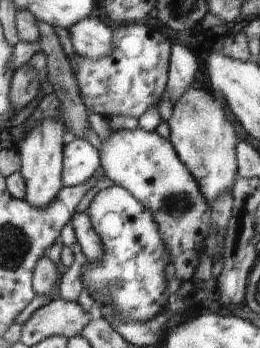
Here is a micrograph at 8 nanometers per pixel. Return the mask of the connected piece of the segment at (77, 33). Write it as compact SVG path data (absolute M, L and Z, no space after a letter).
M101 16L81 19L67 29L76 55L101 59L111 53L113 45L112 26Z

